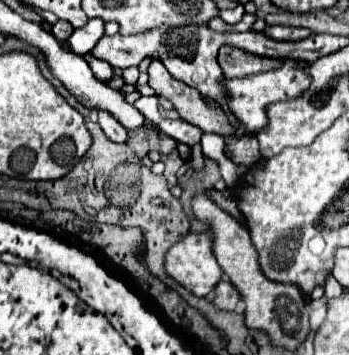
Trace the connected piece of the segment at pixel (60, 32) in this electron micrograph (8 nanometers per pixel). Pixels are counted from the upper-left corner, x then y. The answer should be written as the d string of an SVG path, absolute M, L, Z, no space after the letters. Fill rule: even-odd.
M57 20L55 24L53 24L53 28L51 28L51 32L53 32L53 36L59 40L59 42L65 42L69 36L71 36L74 28L72 26L64 26L63 20Z

